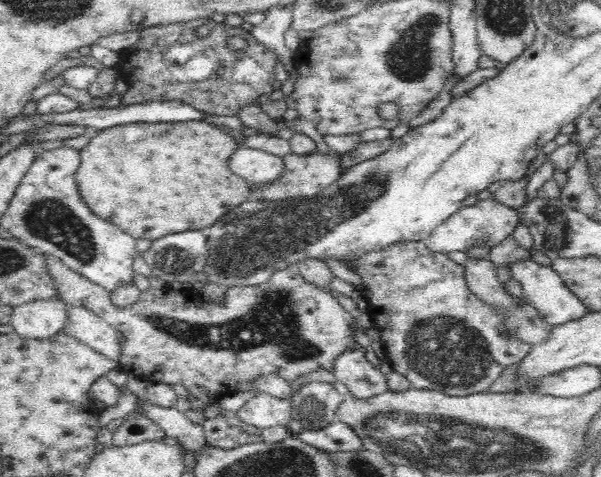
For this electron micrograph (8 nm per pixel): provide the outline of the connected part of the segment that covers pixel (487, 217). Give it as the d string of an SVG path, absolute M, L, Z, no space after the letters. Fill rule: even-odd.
M496 199L478 200L476 205L460 207L450 218L438 224L424 241L434 252L467 252L474 246L492 248L504 242L514 232L520 220L515 209L499 203Z

